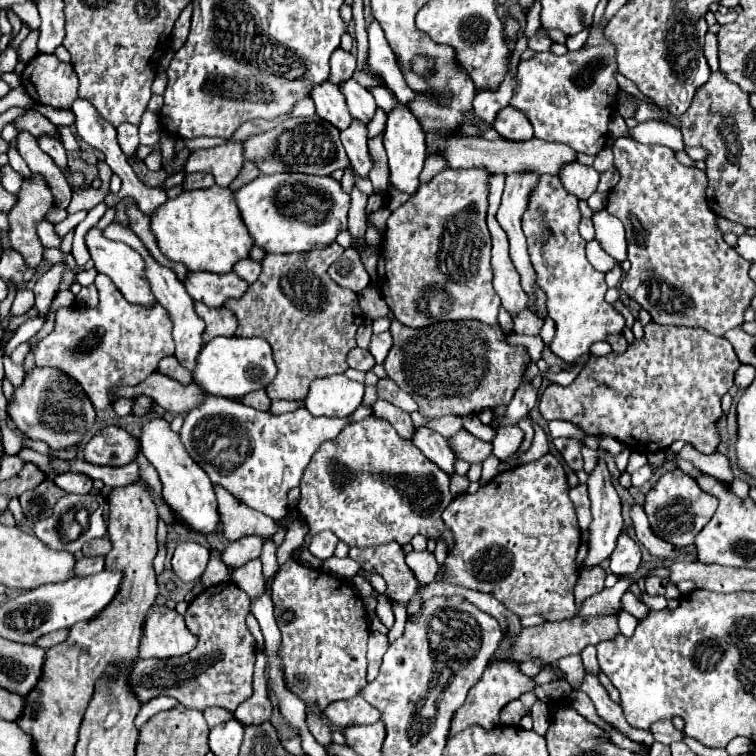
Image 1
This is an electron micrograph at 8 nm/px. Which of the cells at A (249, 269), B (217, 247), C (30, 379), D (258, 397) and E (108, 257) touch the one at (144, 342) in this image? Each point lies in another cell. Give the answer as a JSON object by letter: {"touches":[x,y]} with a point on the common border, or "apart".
{"A":"apart","B":"apart","C":{"touches":[72,380]},"D":"apart","E":{"touches":[123,295]}}

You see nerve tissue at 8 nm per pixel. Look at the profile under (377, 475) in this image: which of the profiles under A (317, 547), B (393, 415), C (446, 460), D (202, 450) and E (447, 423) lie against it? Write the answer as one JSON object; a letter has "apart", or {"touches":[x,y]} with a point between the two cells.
{"A":{"touches":[322,531]},"B":{"touches":[392,426]},"C":{"touches":[430,459]},"D":{"touches":[318,449]},"E":"apart"}

